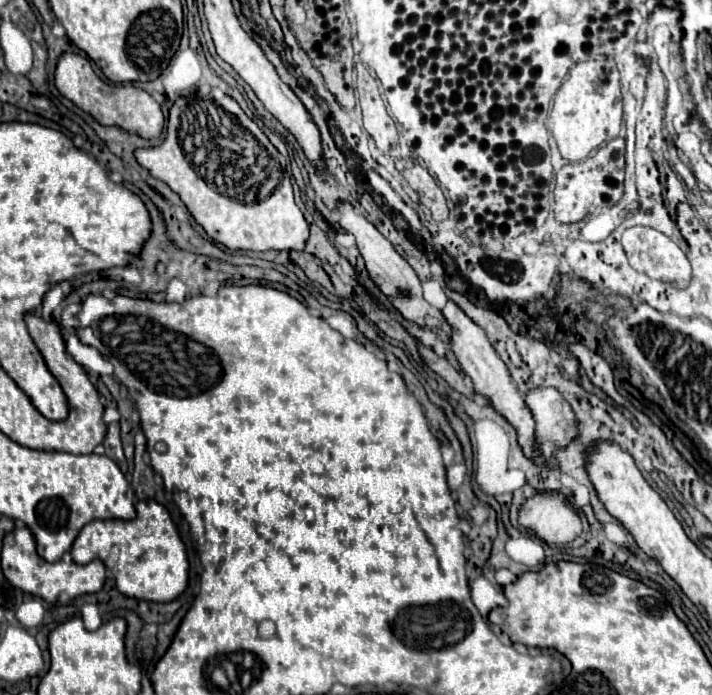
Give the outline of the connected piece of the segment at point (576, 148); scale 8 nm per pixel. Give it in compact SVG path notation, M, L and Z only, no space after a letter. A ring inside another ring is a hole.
M606 56L600 60L576 62L564 76L564 84L556 90L552 100L552 112L548 116L548 128L558 144L564 160L578 162L586 158L602 142L620 134L622 126L622 94L616 62Z

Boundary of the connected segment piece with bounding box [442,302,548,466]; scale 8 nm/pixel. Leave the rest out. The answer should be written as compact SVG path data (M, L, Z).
M448 302L446 308L442 310L442 314L448 320L448 324L452 326L452 352L456 354L456 358L458 358L464 374L472 380L474 392L480 394L480 396L484 396L490 402L490 406L498 414L502 414L514 426L514 430L518 434L518 444L522 446L524 454L536 466L548 466L548 456L544 454L542 446L536 440L536 422L534 422L534 416L532 416L530 408L526 406L522 394L518 392L516 384L512 382L512 376L510 376L506 364L500 360L500 356L496 354L496 350L488 342L486 332L480 326L476 326L454 302Z

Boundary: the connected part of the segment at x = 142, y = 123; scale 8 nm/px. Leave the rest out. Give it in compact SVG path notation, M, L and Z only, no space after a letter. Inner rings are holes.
M66 52L60 56L58 66L56 66L56 88L60 90L60 94L64 98L74 102L80 110L88 112L102 126L118 126L118 128L122 128L130 134L138 134L140 138L146 138L146 140L158 138L164 132L166 120L164 120L162 108L148 92L144 92L136 86L116 86L116 84L102 82L94 74L90 62L80 54Z

